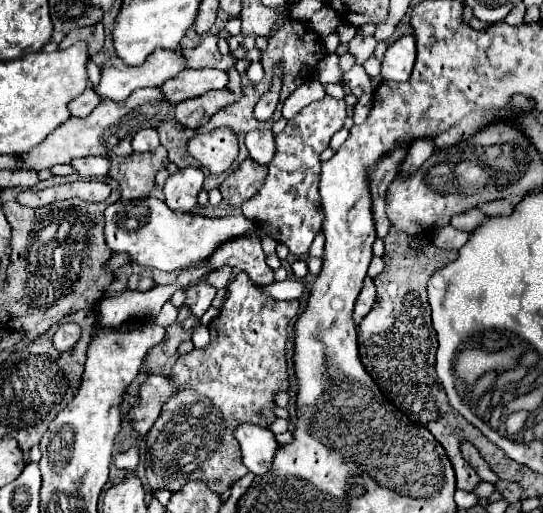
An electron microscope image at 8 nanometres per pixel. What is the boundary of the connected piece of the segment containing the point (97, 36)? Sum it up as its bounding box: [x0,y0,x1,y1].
[58,23,104,55]

